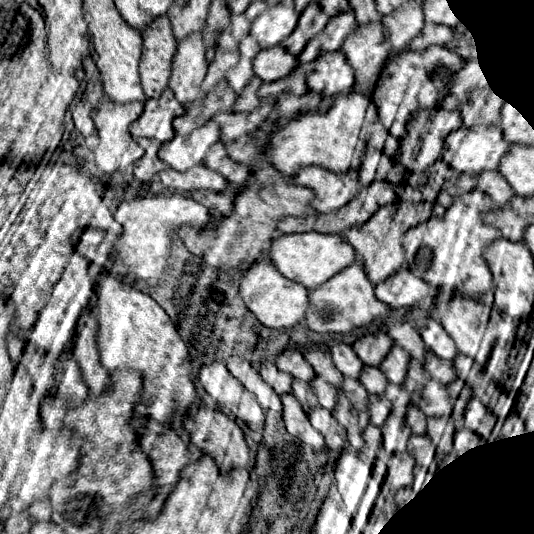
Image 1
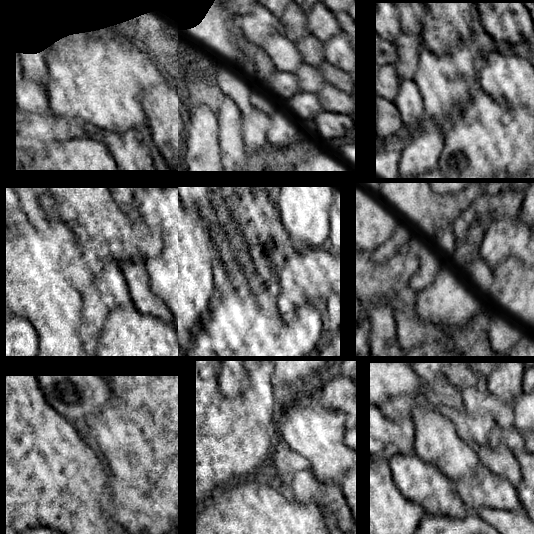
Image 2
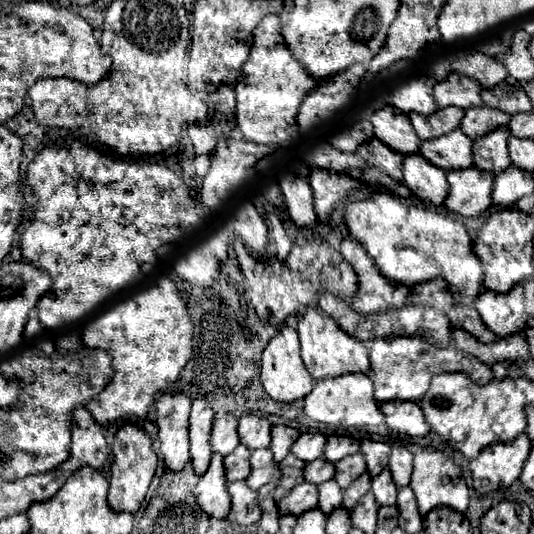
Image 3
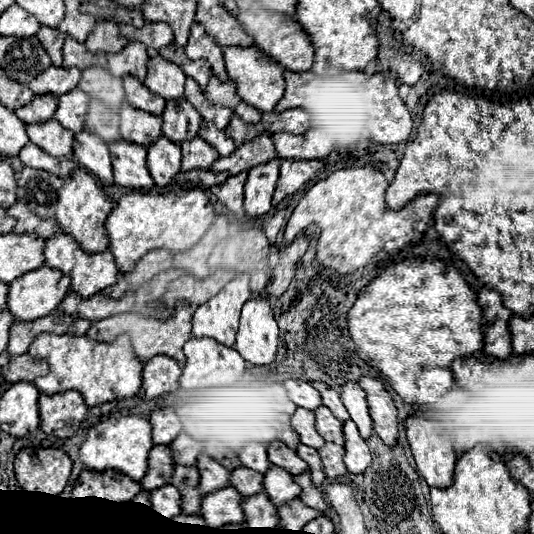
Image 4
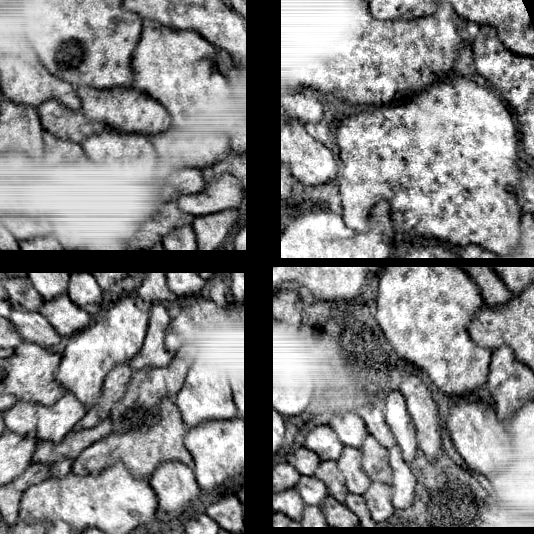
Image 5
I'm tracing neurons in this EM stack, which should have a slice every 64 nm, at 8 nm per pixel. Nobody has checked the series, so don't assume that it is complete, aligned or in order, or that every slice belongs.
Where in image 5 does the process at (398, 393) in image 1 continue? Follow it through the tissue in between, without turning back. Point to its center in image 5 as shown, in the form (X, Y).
(314, 522)

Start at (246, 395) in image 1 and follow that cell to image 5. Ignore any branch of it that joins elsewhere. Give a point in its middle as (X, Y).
(418, 398)

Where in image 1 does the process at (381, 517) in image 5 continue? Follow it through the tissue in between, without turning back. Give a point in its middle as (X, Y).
(323, 420)

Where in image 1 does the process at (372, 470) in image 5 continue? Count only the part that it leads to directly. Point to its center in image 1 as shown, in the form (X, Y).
(304, 393)

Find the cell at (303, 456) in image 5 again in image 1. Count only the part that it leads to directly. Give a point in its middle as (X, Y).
(345, 358)

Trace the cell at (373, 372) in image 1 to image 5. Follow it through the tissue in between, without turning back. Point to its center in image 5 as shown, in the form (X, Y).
(313, 491)

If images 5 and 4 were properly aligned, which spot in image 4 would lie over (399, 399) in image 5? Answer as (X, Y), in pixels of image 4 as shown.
(360, 393)

